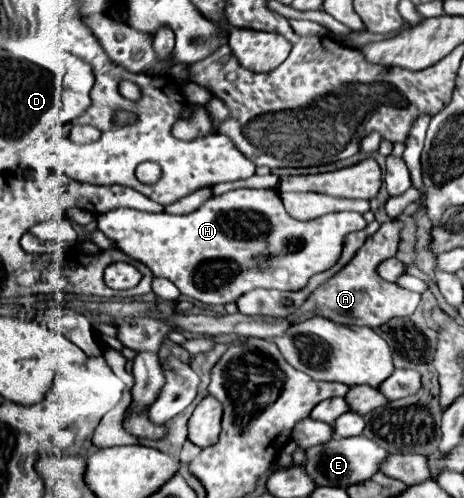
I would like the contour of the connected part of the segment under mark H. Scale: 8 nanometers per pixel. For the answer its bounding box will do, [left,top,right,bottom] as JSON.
[97,188,367,304]

